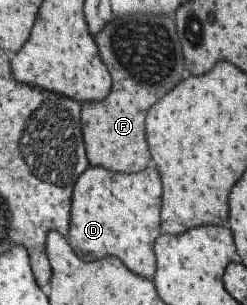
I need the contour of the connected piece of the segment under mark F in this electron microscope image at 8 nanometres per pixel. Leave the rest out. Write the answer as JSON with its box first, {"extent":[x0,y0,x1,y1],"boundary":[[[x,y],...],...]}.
{"extent":[80,16,184,172],"boundary":[[[124,16],[106,24],[102,32],[94,36],[94,42],[98,46],[98,56],[112,78],[112,90],[106,100],[98,104],[84,104],[80,110],[86,158],[90,166],[100,166],[107,171],[140,172],[150,162],[144,140],[146,110],[182,80],[184,64],[174,22],[164,16]]]}

